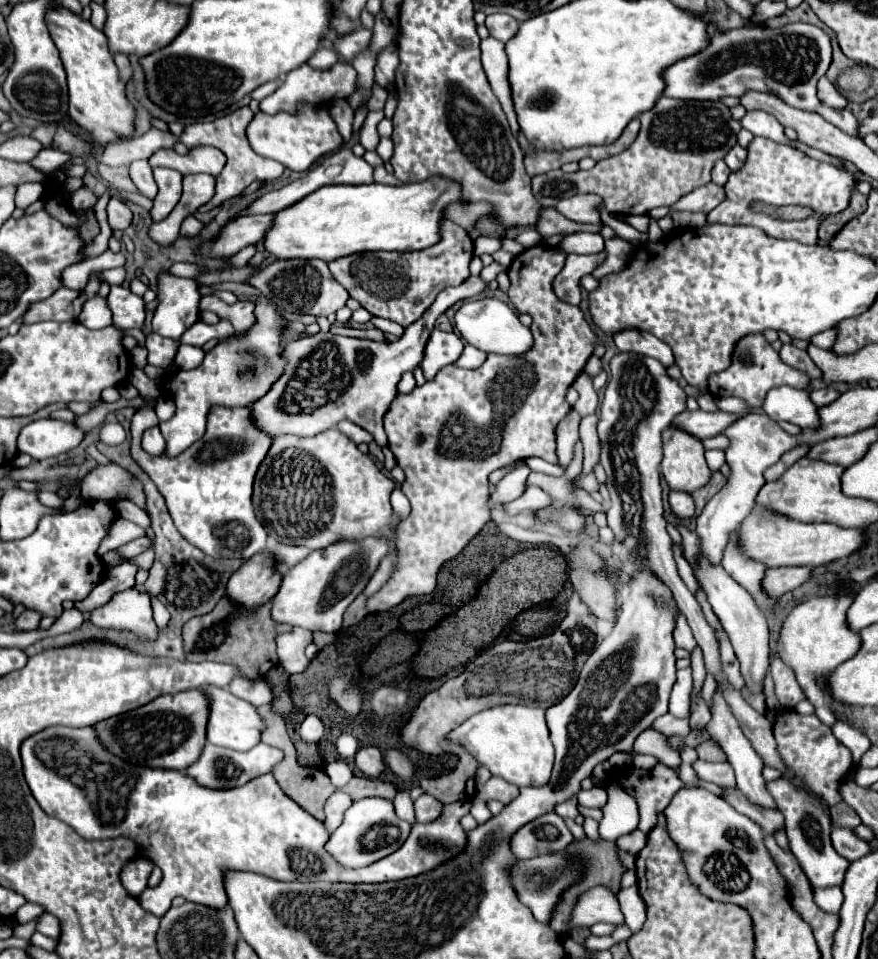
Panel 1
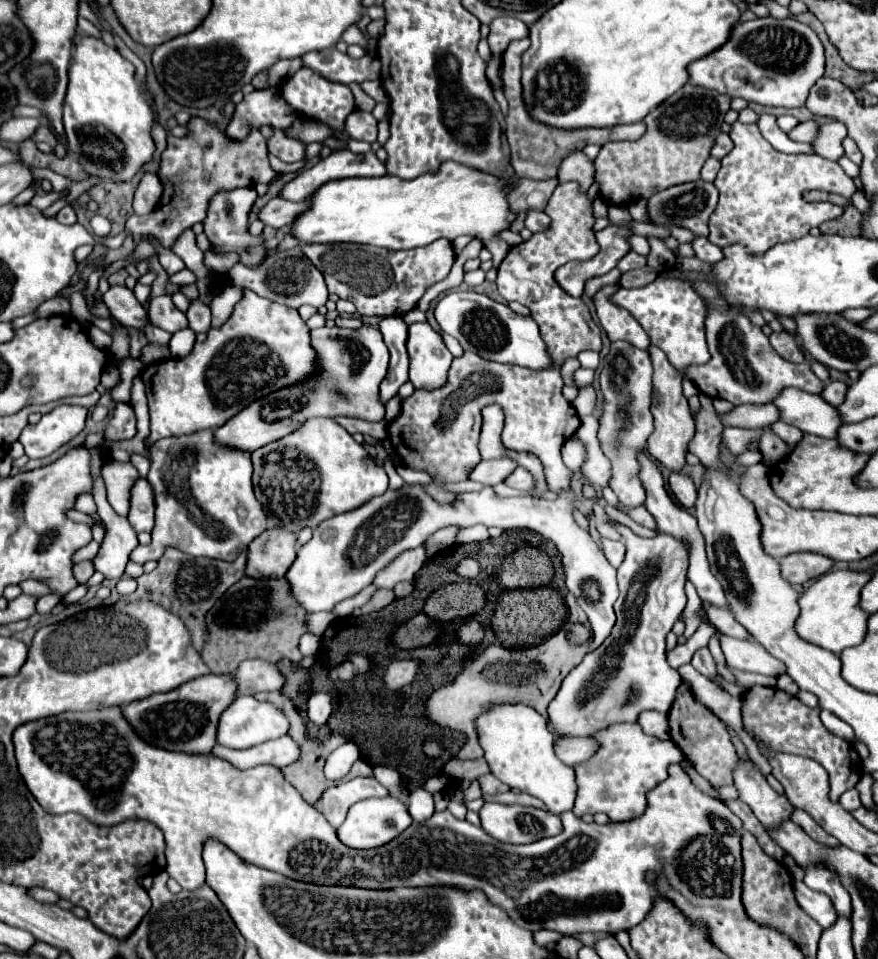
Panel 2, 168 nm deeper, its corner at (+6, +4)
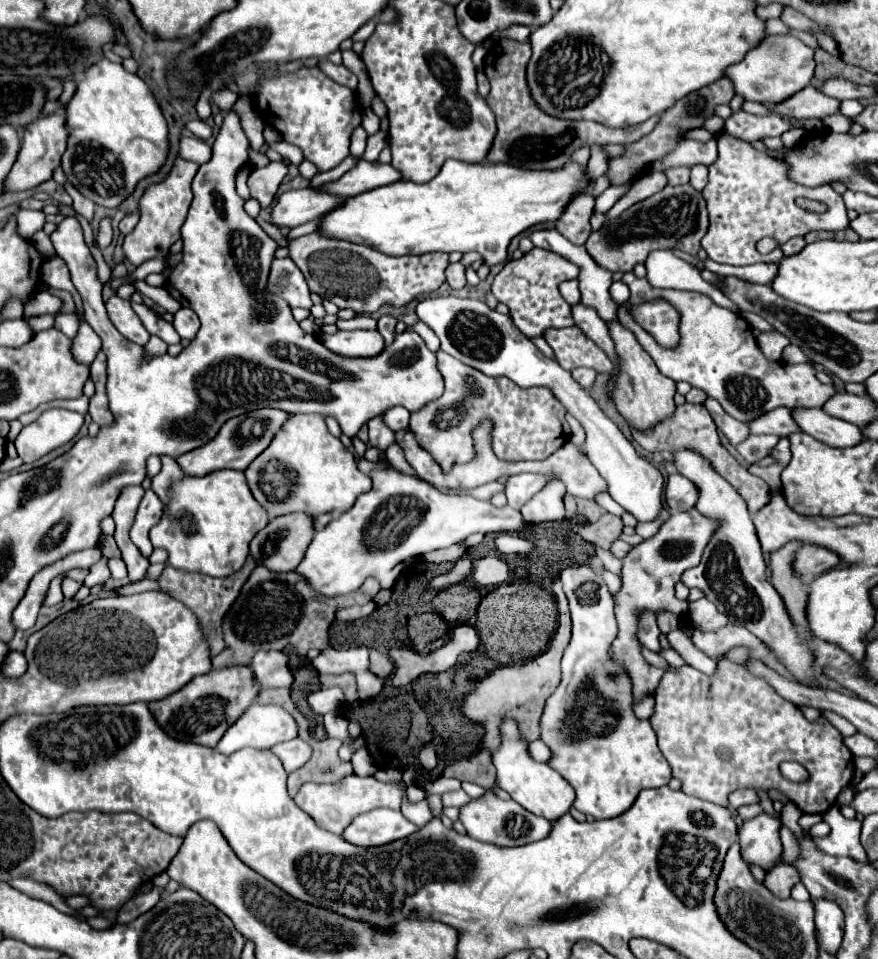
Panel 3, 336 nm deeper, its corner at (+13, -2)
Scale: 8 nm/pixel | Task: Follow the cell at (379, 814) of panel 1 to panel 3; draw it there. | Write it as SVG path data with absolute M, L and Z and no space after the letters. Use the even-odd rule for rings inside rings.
M372 809L352 819L342 837L358 847L378 847L414 833L418 827L410 823L400 811Z

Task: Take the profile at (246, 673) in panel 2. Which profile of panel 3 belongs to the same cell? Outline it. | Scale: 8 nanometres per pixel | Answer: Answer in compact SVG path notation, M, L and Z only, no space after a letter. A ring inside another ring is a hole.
M258 651L250 663L256 683L264 689L288 689L293 675L288 669L288 659L282 651Z

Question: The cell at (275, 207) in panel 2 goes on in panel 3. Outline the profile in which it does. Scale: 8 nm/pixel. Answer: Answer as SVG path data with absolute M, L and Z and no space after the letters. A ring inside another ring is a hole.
M310 187L298 191L286 191L278 197L278 203L272 207L270 223L276 227L298 227L302 223L314 221L324 213L338 207L342 199L328 193L314 191Z

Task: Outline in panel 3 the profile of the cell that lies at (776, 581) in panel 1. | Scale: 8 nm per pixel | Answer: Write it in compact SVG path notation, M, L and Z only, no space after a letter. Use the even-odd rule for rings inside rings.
M802 545L794 555L794 575L796 577L818 577L830 569L834 569L840 563L840 559L824 549L814 545Z

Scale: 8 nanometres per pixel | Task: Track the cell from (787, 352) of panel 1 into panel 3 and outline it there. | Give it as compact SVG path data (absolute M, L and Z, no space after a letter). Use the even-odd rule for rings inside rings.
M774 331L774 333L760 333L760 337L758 337L758 345L760 345L762 353L768 359L772 359L772 361L780 361L782 359L782 351L784 351L784 347L788 343L790 341L778 331Z

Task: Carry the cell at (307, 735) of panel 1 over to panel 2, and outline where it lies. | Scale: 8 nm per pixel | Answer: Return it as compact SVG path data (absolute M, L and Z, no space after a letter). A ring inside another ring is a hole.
M313 693L307 701L307 719L315 725L327 723L333 709L331 693Z

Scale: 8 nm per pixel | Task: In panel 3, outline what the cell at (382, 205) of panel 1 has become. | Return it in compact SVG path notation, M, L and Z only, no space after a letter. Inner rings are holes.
M448 159L440 173L428 183L412 183L412 181L396 181L384 187L376 187L366 191L364 195L354 195L344 199L344 207L336 211L328 211L324 219L320 219L320 233L332 239L344 239L356 245L372 247L386 255L420 255L430 251L478 251L484 259L484 265L494 267L508 259L508 245L512 237L526 231L528 227L544 221L556 221L566 203L572 199L576 191L588 189L586 169L576 163L566 163L560 171L526 171L506 163L462 163Z

